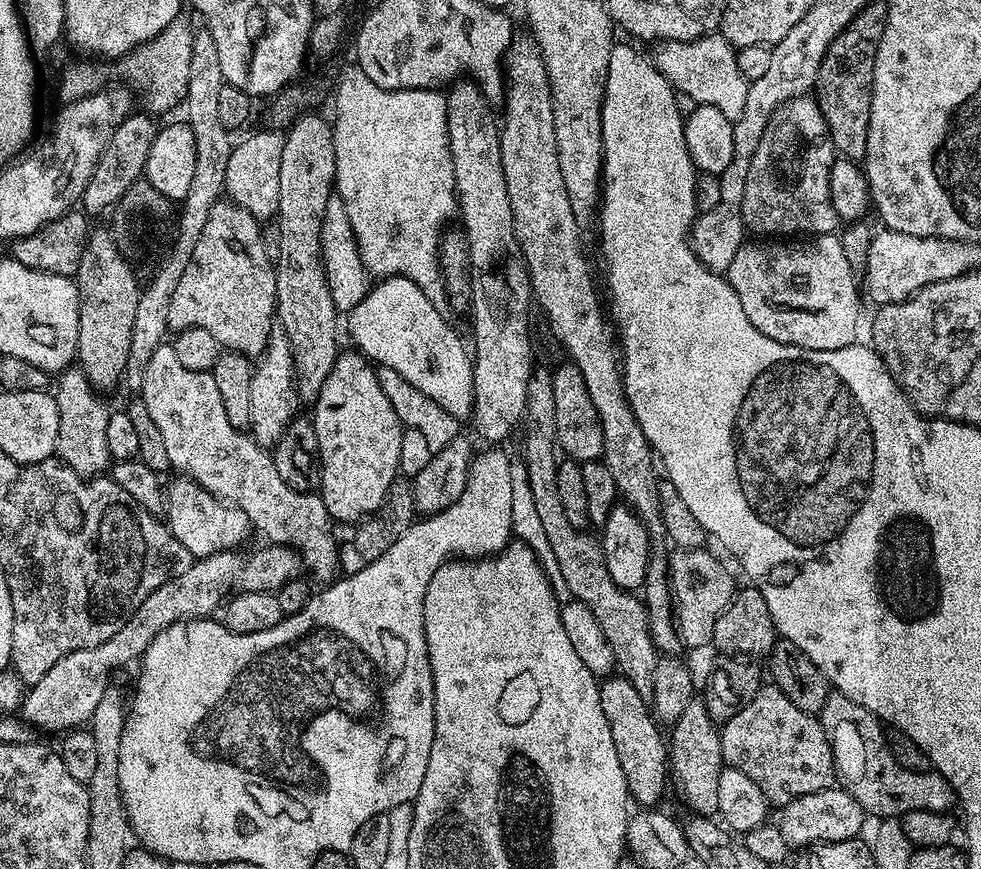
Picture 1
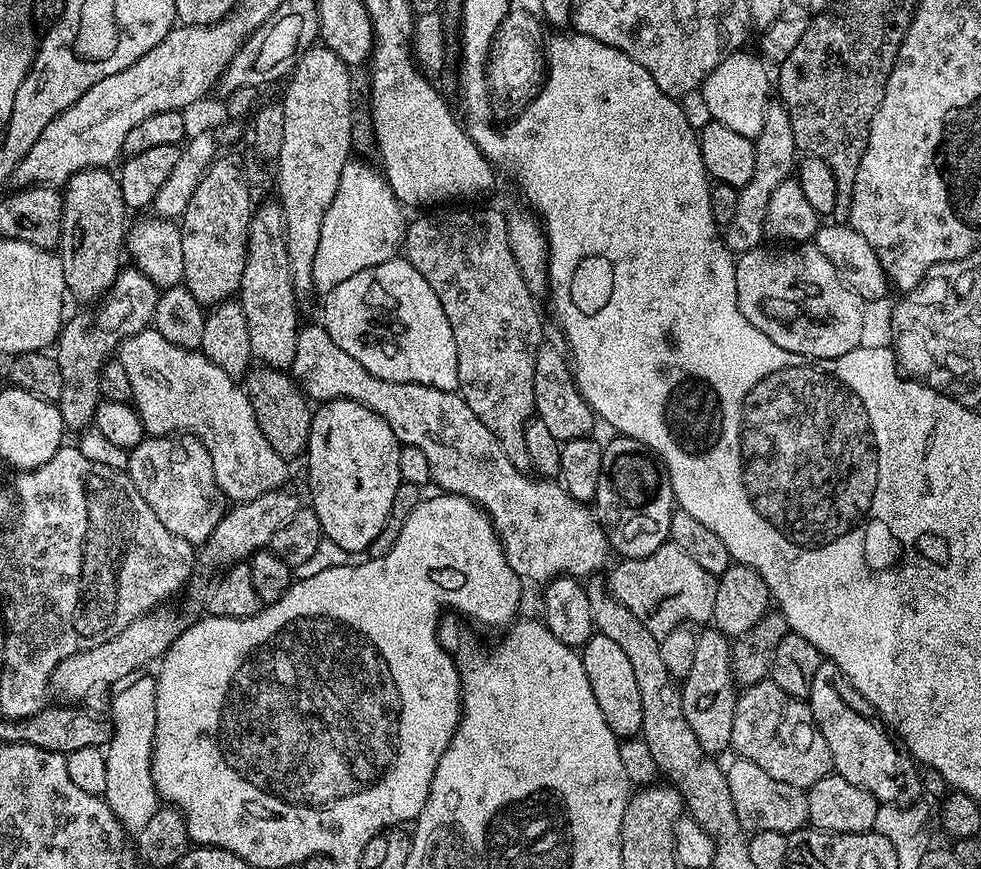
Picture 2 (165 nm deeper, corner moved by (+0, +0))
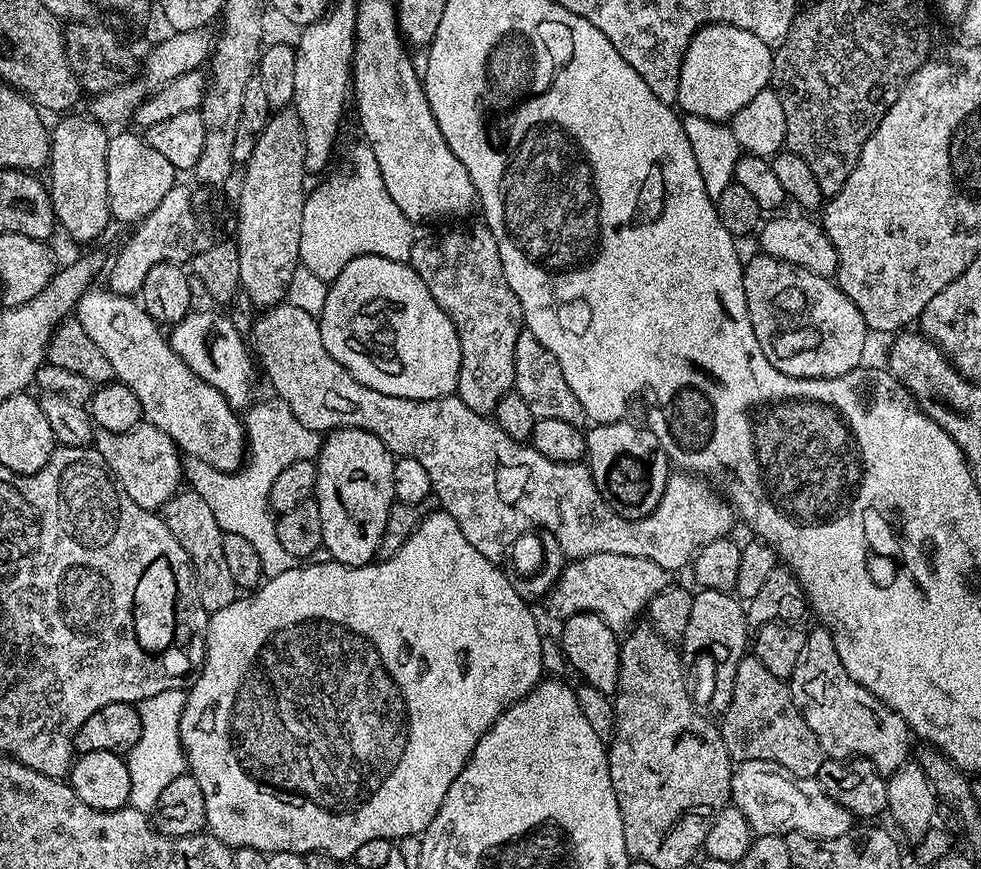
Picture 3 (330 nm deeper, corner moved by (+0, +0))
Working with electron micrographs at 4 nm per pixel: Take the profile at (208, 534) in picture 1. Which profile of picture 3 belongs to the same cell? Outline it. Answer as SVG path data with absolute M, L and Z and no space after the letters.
M142 422L134 430L114 434L97 431L94 436L96 452L108 464L108 469L116 478L120 489L142 510L155 513L181 491L184 480L184 460L182 453L170 434L158 430L154 425Z

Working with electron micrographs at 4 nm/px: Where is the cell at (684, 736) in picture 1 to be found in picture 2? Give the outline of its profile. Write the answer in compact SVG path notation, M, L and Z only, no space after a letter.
M714 626L705 627L696 637L694 663L690 666L690 674L683 677L680 688L686 722L690 722L690 730L694 730L694 738L698 738L698 746L702 746L702 750L710 754L729 751L737 695L738 685L732 679L732 645L729 637L723 636Z

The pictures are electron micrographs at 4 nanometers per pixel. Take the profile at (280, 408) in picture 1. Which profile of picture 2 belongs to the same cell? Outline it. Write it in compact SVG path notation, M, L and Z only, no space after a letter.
M279 203L264 204L252 213L248 227L248 253L242 274L238 302L246 314L246 330L250 330L250 350L265 368L291 369L296 349L296 303L292 285L290 258L286 254L284 211Z

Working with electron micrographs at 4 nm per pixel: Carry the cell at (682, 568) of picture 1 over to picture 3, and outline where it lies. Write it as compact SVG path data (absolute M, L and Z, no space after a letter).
M590 554L576 558L565 563L564 573L548 593L548 612L557 616L557 621L560 622L579 612L592 612L595 616L600 616L602 622L610 625L613 632L620 634L629 626L635 625L636 615L639 612L641 615L649 602L662 589L669 587L668 576L669 569L658 566L658 562L650 562L650 558L626 554Z

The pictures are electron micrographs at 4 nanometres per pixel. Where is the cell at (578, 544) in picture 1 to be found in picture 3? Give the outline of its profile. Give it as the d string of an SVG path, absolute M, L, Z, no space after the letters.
M483 222L464 224L461 228L444 228L441 232L424 232L421 236L419 233L412 242L410 263L422 282L426 282L430 294L434 294L434 302L438 302L456 328L460 343L460 369L455 395L466 402L474 414L491 417L502 397L516 387L514 346L518 346L518 334L524 328L524 315L514 290L510 290L510 282L506 282L496 239Z

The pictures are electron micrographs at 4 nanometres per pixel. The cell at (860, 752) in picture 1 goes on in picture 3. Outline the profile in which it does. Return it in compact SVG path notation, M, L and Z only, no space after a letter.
M816 626L813 632L805 635L804 652L787 685L802 718L806 718L806 726L814 730L825 757L833 760L863 758L885 774L897 772L903 764L909 763L908 724L870 694L866 686L854 682L854 678L846 674L846 666L842 666L842 658L827 628Z

